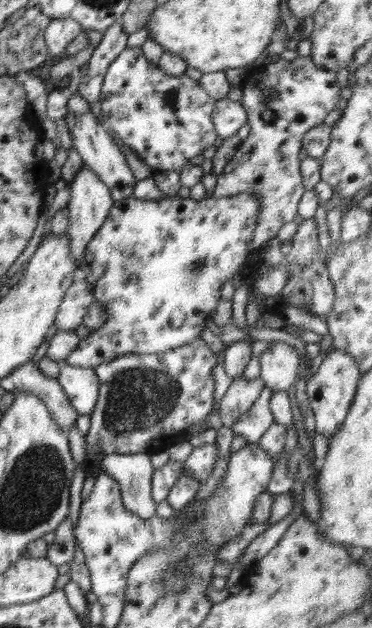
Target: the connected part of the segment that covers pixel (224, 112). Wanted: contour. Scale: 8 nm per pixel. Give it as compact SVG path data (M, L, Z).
M229 98L217 100L213 113L213 124L217 137L236 137L238 129L247 123L247 113L239 101Z

